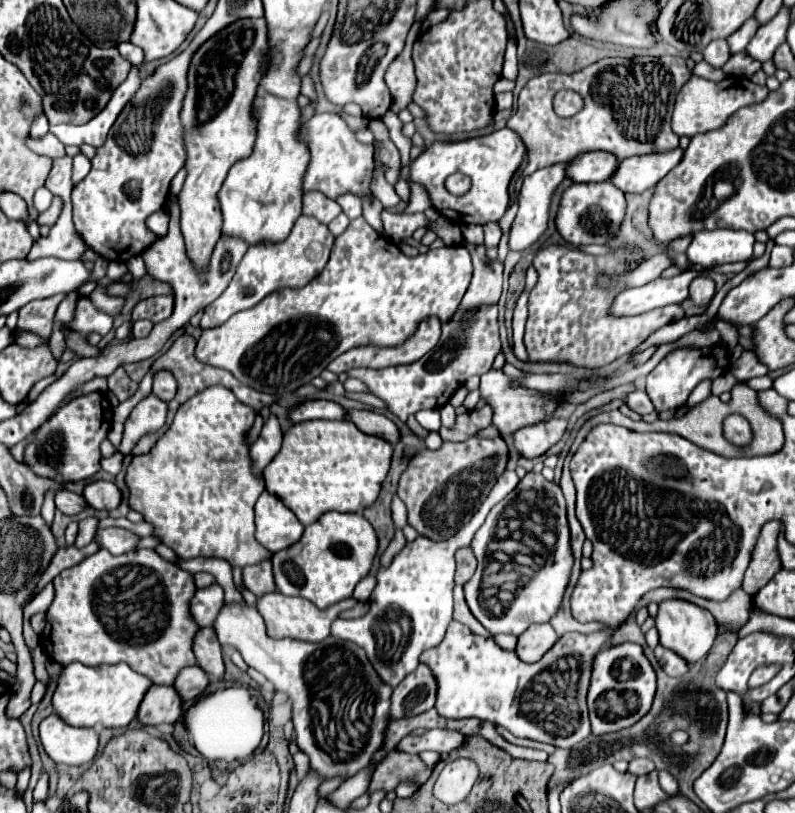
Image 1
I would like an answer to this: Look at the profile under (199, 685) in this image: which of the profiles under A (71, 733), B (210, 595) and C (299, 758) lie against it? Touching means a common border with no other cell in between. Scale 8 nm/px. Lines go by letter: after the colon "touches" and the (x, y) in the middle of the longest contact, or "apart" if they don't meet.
A: apart
B: apart
C: apart

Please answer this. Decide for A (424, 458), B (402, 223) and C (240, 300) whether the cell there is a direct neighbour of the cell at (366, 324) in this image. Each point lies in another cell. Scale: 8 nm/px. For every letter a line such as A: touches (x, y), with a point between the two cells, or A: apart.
A: apart
B: touches (389, 239)
C: touches (275, 290)

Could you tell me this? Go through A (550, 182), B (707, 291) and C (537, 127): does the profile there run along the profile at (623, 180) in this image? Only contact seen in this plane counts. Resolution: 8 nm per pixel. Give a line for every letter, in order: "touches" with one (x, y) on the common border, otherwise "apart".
A: apart
B: apart
C: touches (648, 154)

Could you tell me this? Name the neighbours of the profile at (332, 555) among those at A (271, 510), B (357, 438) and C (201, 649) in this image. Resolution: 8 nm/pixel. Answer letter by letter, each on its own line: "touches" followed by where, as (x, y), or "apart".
A: touches (291, 544)
B: touches (333, 510)
C: apart

